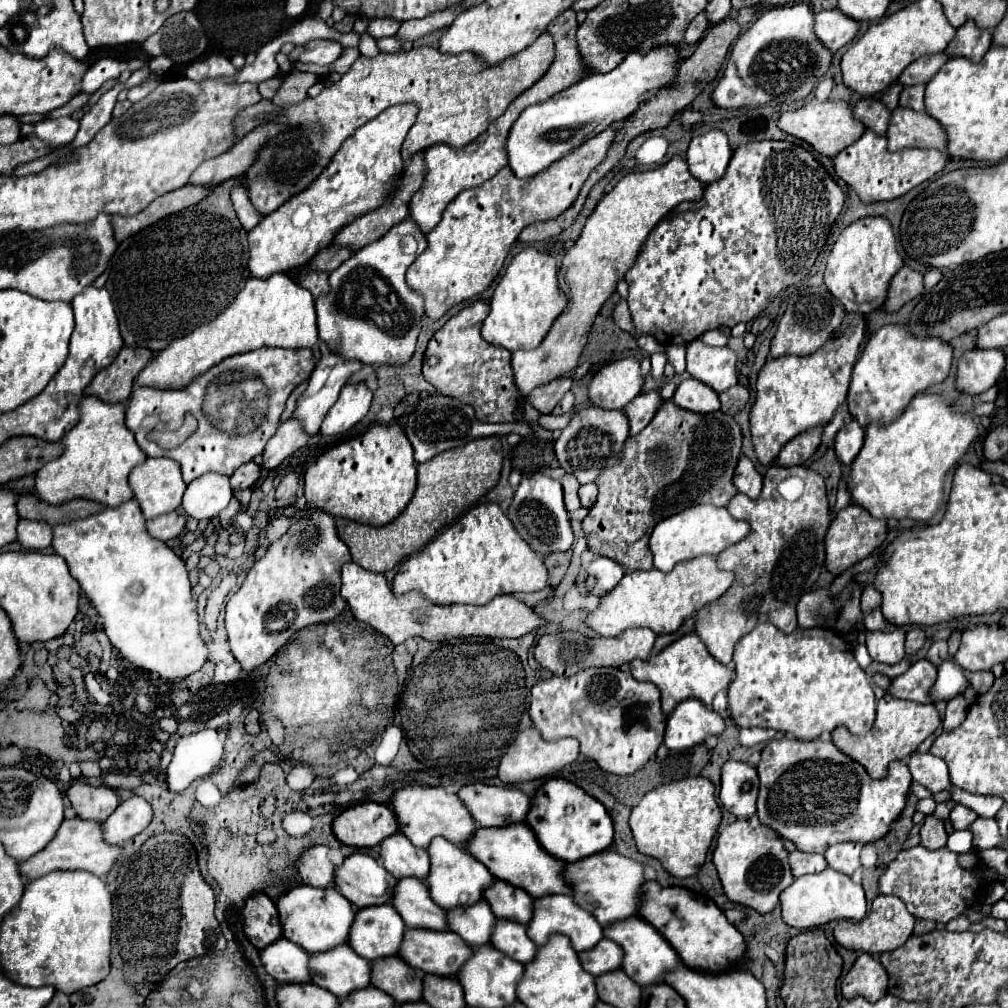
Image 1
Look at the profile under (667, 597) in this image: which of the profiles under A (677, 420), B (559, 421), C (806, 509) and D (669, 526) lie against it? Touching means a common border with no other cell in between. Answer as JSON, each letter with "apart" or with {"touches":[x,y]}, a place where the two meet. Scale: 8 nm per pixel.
{"A":{"touches":[639,569]},"B":"apart","C":{"touches":[725,592]},"D":{"touches":[683,560]}}

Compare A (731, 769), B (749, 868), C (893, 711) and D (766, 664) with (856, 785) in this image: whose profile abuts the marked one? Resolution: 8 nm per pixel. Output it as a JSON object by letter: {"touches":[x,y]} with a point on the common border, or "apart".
{"A":{"touches":[758,788]},"B":{"touches":[778,835]},"C":{"touches":[860,762]},"D":{"touches":[803,739]}}

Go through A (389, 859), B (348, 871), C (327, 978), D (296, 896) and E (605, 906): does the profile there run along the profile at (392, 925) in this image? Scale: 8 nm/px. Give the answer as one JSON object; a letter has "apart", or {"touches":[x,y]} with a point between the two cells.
{"A":"apart","B":{"touches":[373,906]},"C":{"touches":[358,953]},"D":{"touches":[351,926]},"E":"apart"}

